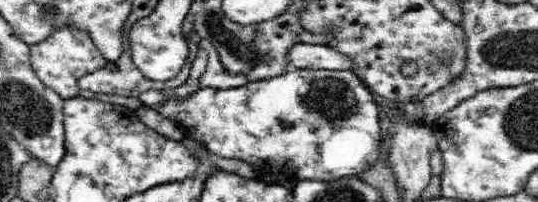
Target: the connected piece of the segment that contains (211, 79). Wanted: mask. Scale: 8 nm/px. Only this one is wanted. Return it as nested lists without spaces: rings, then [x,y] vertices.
[[[202,39],[198,42],[198,45],[205,46],[209,55],[205,71],[202,73],[202,78],[200,78],[200,88],[239,88],[250,82],[248,77],[244,75],[236,77],[228,75],[222,66],[216,47],[210,45],[210,41]]]

